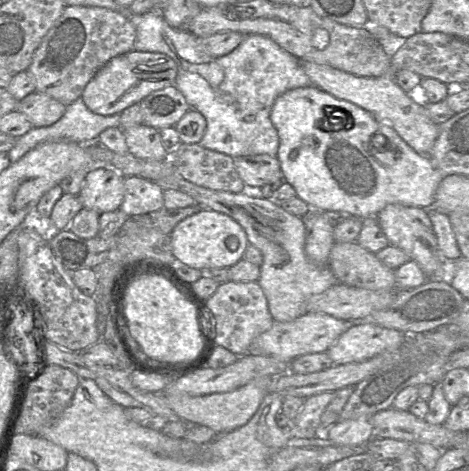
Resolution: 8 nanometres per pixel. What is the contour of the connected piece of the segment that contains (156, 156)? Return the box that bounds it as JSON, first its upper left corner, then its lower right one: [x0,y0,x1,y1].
[123,124,168,161]

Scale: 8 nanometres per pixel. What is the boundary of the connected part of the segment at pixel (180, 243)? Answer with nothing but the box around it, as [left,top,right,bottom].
[170,207,249,270]

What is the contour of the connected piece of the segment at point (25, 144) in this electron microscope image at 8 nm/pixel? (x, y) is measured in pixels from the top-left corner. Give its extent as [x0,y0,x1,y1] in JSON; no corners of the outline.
[8,96,119,163]

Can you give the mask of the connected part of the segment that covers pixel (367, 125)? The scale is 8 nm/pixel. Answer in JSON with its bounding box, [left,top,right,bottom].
[270,84,444,219]

